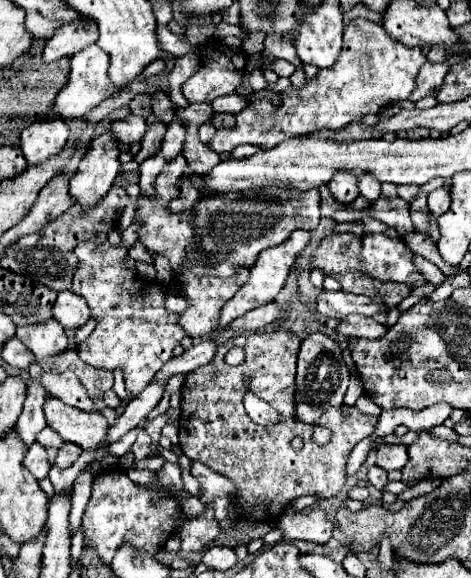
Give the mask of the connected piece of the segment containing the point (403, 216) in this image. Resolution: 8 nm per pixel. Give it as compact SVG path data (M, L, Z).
M381 196L373 206L360 210L371 214L373 218L397 228L399 236L405 236L407 232L413 230L411 218L409 218L409 202L405 202L403 198L385 198Z

